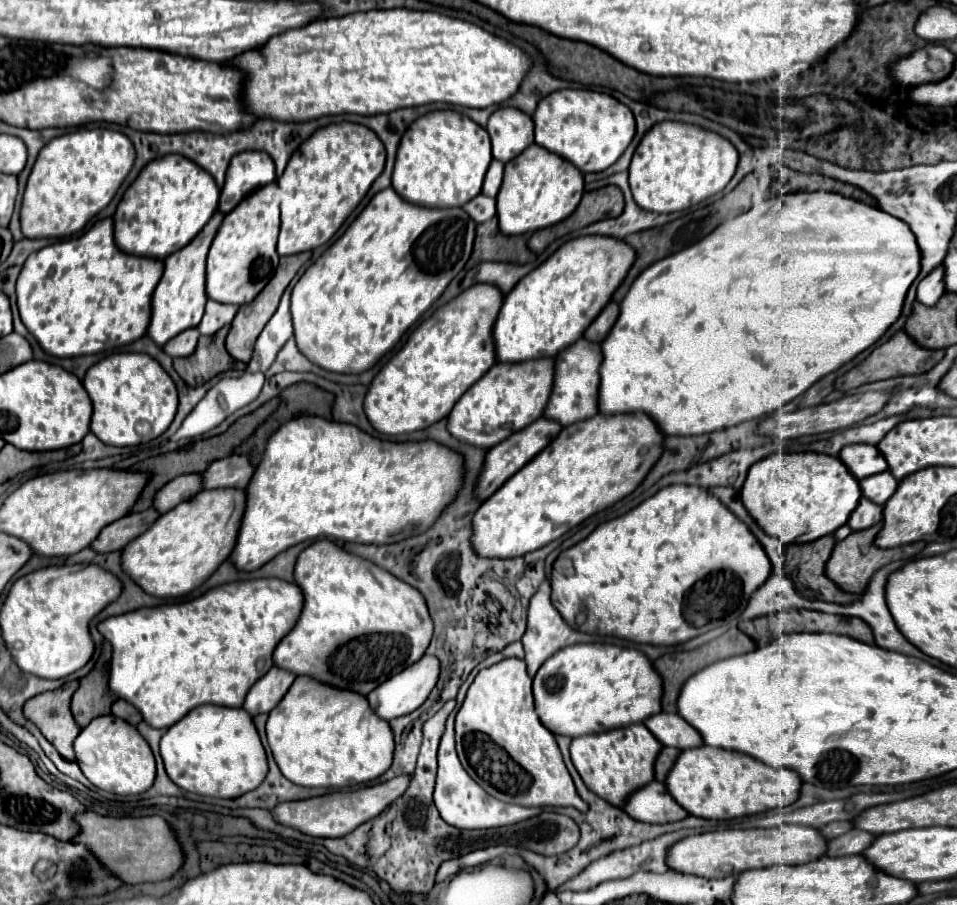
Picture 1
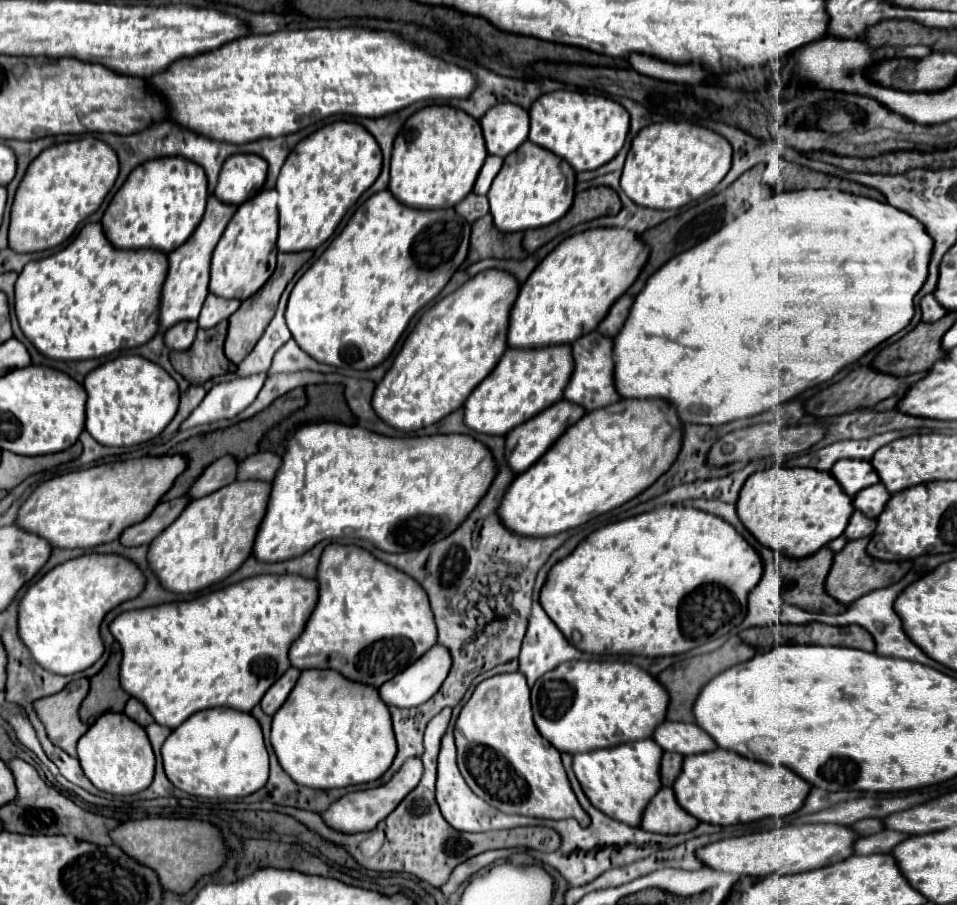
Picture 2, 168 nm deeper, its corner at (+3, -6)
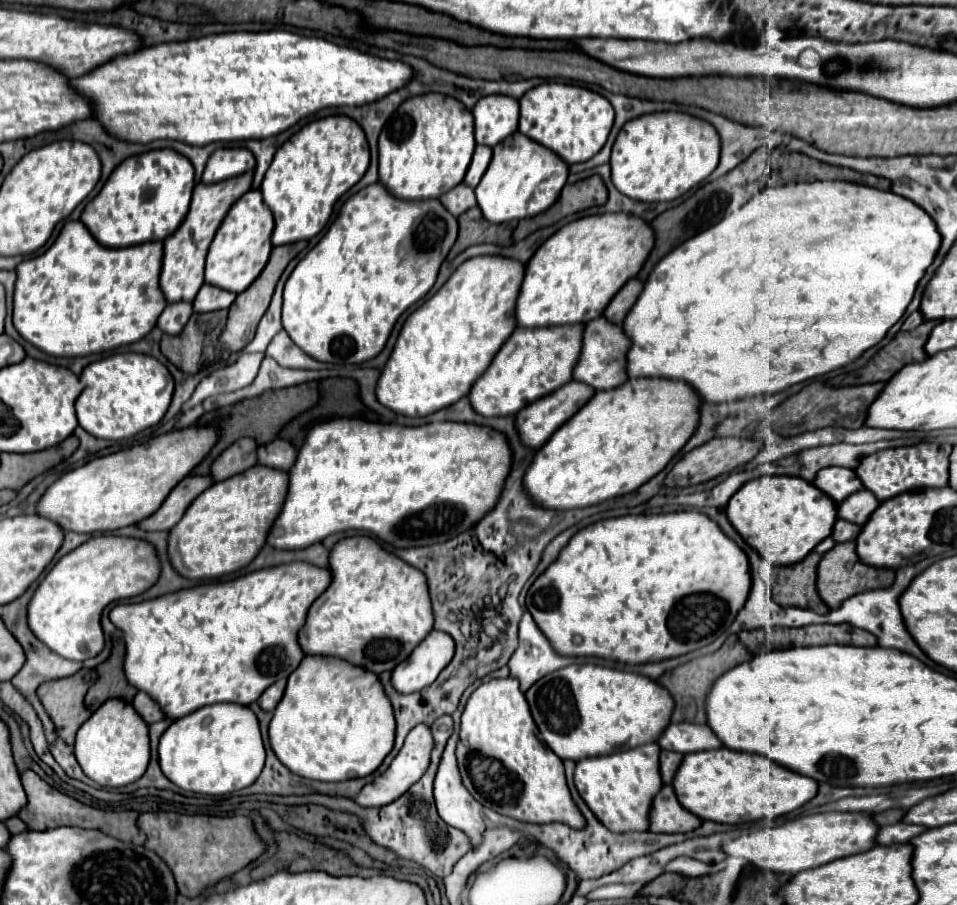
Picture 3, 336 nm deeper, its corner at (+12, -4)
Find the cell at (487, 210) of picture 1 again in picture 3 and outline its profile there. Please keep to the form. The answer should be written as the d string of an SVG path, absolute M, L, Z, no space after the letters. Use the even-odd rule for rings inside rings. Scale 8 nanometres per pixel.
M463 182L457 188L453 188L453 192L447 192L445 196L441 196L439 200L441 200L441 204L445 204L445 208L449 212L453 212L453 216L461 216L465 210L477 206L473 188L469 188Z

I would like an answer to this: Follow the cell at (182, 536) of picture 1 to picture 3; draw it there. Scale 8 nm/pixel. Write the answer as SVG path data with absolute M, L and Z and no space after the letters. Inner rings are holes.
M253 466L199 494L183 518L169 530L167 554L173 570L189 580L219 578L247 566L265 544L265 532L285 500L285 472Z

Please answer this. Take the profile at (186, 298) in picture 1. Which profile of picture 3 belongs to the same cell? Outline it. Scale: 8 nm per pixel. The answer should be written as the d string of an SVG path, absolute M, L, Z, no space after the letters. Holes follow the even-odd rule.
M249 172L249 176L237 176L237 180L229 180L229 184L211 186L211 184L201 182L195 186L189 214L185 216L181 228L177 228L177 232L173 232L173 236L169 236L169 240L163 242L165 248L163 248L161 290L165 294L167 304L193 302L199 288L203 286L203 268L205 268L207 248L209 248L221 220L229 212L231 204L251 188L251 180L253 180L253 172Z

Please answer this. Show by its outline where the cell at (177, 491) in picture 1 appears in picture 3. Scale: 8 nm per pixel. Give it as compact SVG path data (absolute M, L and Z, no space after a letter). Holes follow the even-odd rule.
M241 438L237 442L233 442L211 464L209 476L215 482L219 482L219 480L227 480L227 478L241 474L243 470L255 466L255 448L257 448L257 444L251 438Z

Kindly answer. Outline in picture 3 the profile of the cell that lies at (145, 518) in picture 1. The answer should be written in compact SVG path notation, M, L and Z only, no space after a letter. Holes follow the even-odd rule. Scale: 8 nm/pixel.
M187 476L187 478L183 478L169 492L169 496L161 504L161 508L155 514L151 514L149 518L145 518L143 522L139 522L137 526L141 530L147 530L147 532L167 532L169 528L173 528L173 524L177 524L177 520L181 520L187 506L203 490L207 490L211 484L213 484L213 480L209 480L209 476Z

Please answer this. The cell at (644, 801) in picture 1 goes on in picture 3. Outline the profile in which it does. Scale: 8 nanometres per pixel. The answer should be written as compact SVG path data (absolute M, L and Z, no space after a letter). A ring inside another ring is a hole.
M663 786L657 796L653 798L651 810L649 810L649 830L651 832L691 832L701 824L697 816L693 816L689 810L685 810L673 792L673 786Z

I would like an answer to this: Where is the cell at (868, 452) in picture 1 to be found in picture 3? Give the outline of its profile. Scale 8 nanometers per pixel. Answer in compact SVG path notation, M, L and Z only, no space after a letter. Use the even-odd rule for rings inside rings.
M829 466L817 472L817 478L813 482L817 488L821 488L827 496L831 496L837 504L845 500L849 494L857 492L863 488L859 476L851 468L839 468L839 466Z

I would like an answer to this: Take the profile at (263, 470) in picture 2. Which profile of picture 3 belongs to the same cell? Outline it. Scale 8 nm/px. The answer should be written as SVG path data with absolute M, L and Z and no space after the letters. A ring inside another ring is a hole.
M279 438L257 448L257 464L277 468L283 472L287 472L293 466L293 456L295 456L295 448Z

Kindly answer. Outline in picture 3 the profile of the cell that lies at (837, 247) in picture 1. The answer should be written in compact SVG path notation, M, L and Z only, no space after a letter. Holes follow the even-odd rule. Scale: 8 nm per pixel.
M815 180L801 184L787 184L779 188L765 188L757 196L753 196L747 204L743 204L737 212L729 214L719 224L709 230L689 238L675 250L671 250L649 274L641 296L629 310L623 320L623 330L631 340L631 348L627 352L627 374L629 378L667 378L681 380L695 388L703 402L721 404L735 402L747 396L775 394L797 382L827 374L837 370L855 358L859 358L867 348L879 344L889 328L905 314L919 280L925 270L933 262L937 248L941 244L941 236L929 218L927 212L917 208L911 200L905 200L889 190L875 190L869 186L853 184L853 182L831 182L831 180Z

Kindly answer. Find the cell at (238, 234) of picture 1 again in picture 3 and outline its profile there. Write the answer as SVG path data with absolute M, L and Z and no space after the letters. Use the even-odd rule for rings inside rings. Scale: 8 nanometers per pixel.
M249 190L227 212L225 220L221 222L215 234L215 240L211 242L207 254L207 266L205 266L205 282L235 294L249 288L269 260L269 252L273 248L271 232L273 232L271 210L265 206L259 190Z

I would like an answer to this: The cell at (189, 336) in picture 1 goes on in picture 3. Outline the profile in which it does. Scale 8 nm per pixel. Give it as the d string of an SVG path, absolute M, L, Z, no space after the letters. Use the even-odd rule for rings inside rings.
M171 304L169 308L165 308L157 320L157 326L171 336L181 334L181 330L185 328L189 316L191 316L191 304Z

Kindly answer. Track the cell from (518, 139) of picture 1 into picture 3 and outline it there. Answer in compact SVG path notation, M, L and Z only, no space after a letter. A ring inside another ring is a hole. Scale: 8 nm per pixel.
M485 96L473 108L475 118L475 142L485 146L497 146L517 130L519 102L511 96Z

